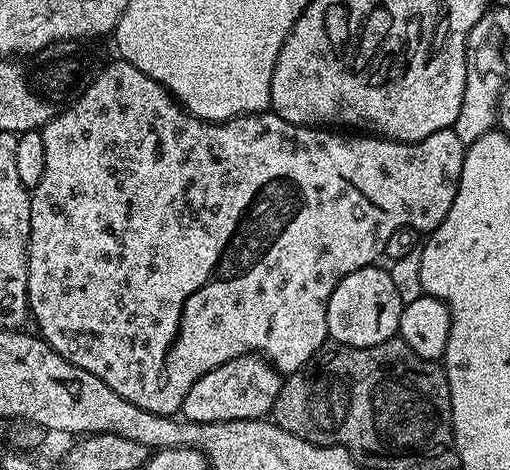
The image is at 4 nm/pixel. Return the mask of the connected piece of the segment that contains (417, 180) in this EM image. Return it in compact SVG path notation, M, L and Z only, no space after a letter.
M123 61L115 62L109 67L101 66L88 86L40 131L42 145L46 145L46 169L42 172L42 181L38 181L38 185L30 191L32 200L30 201L30 233L28 234L28 309L34 323L36 319L37 325L40 326L38 334L41 339L46 340L59 355L66 357L66 361L106 381L106 385L110 385L114 393L126 397L126 401L138 405L138 409L146 409L150 413L159 415L175 416L184 406L186 393L190 393L190 389L200 378L210 373L210 369L218 369L218 365L237 359L239 355L259 353L281 373L291 373L305 367L312 360L313 355L325 346L324 339L329 338L326 309L330 301L330 293L338 289L338 281L342 281L342 277L350 277L350 273L358 269L373 266L379 260L376 258L384 255L384 242L390 237L390 233L394 233L394 229L412 227L421 233L431 233L435 227L442 225L446 213L450 213L450 205L454 205L454 193L458 193L458 181L462 177L466 150L465 143L458 141L458 133L454 129L430 133L430 137L417 143L399 143L393 139L373 137L368 133L341 133L336 129L299 127L297 123L286 121L275 113L239 115L238 118L229 119L226 123L207 123L189 115L163 85L154 81L146 73L142 73L142 69Z

